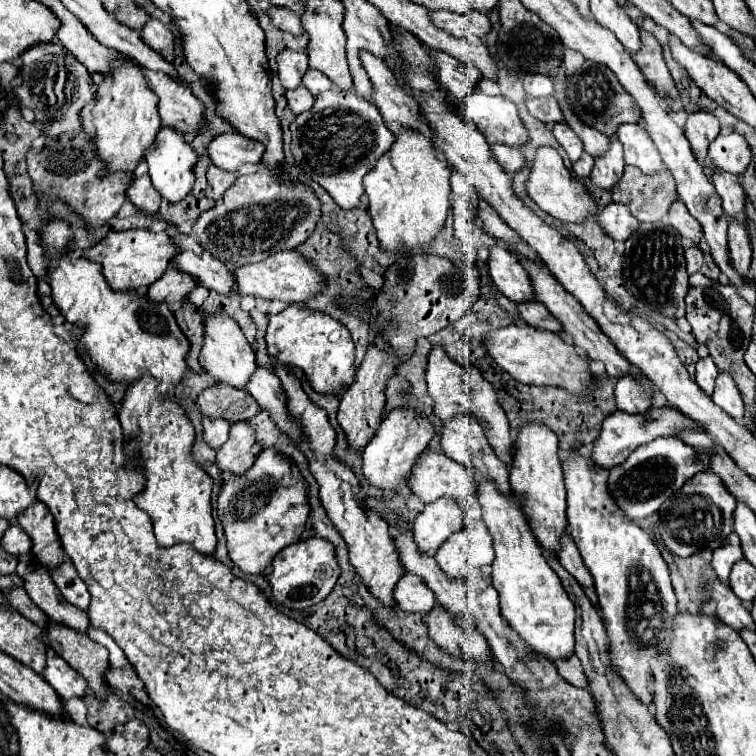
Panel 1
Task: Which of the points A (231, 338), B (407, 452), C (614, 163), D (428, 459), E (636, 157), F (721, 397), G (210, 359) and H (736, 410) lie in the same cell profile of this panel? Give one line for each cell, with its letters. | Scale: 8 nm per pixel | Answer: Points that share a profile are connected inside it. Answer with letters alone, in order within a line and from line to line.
A G
B
C
D
E
F H

